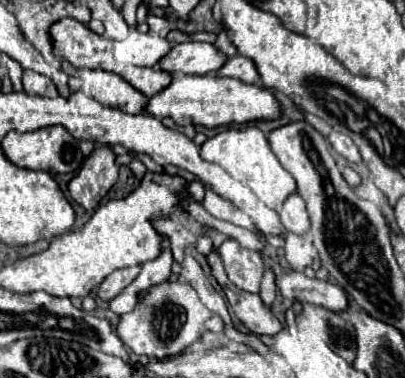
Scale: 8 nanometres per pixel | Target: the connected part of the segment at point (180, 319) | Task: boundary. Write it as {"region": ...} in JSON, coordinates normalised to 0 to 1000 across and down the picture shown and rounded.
{"region":[[[402,743],[368,759],[358,775],[343,775],[343,802],[323,828],[294,839],[289,892],[319,918],[333,939],[358,939],[368,950],[412,950],[442,939],[457,918],[491,902],[506,881],[506,849],[526,828],[491,796],[481,765],[467,749]]]}

